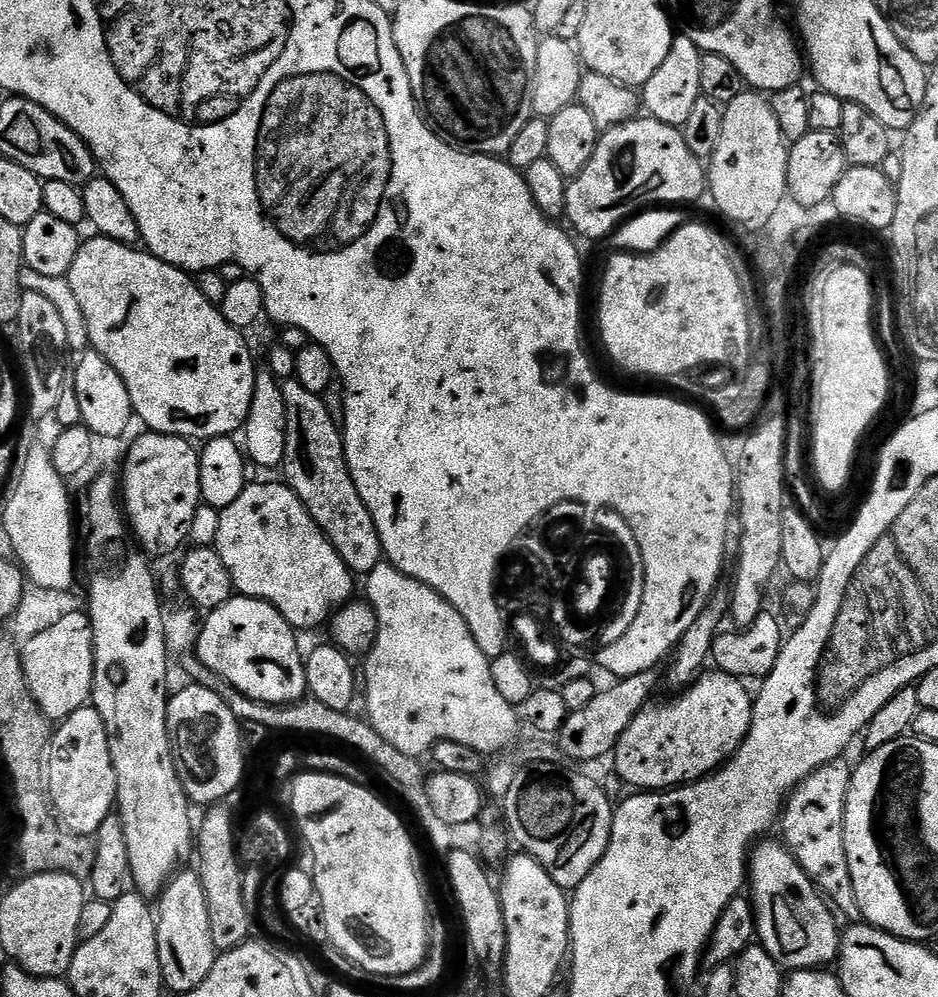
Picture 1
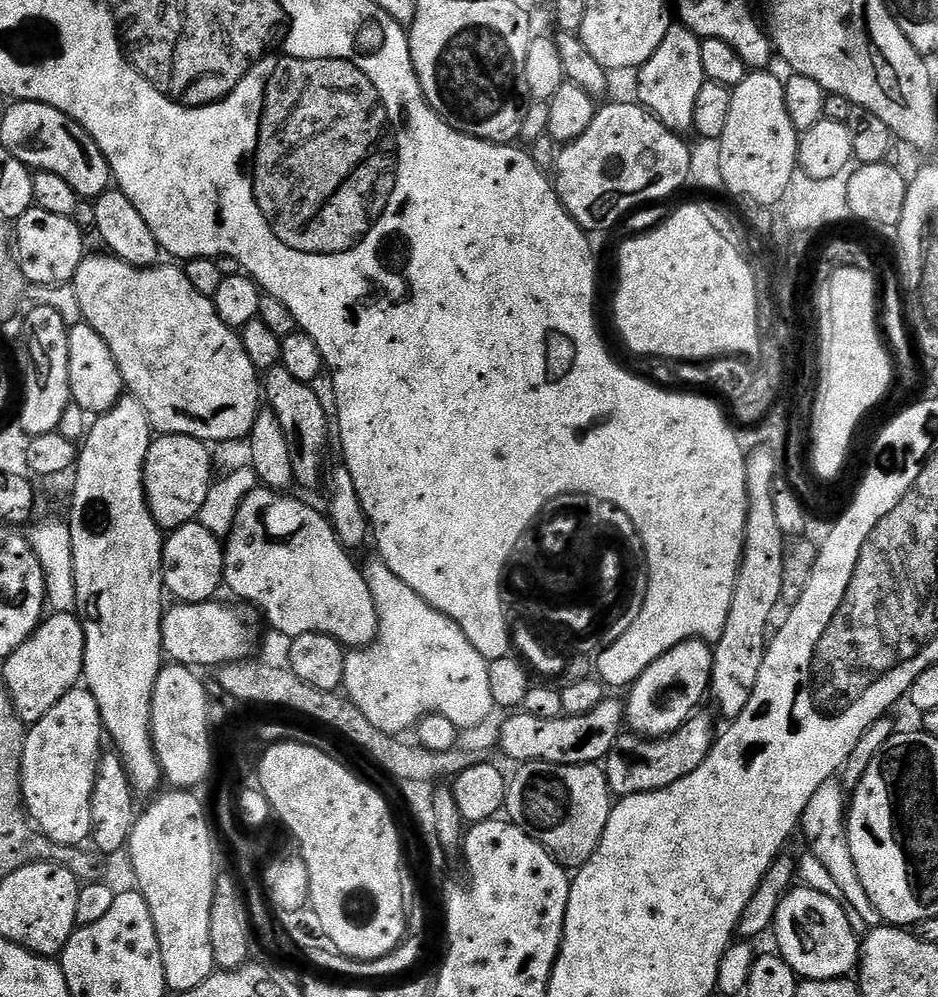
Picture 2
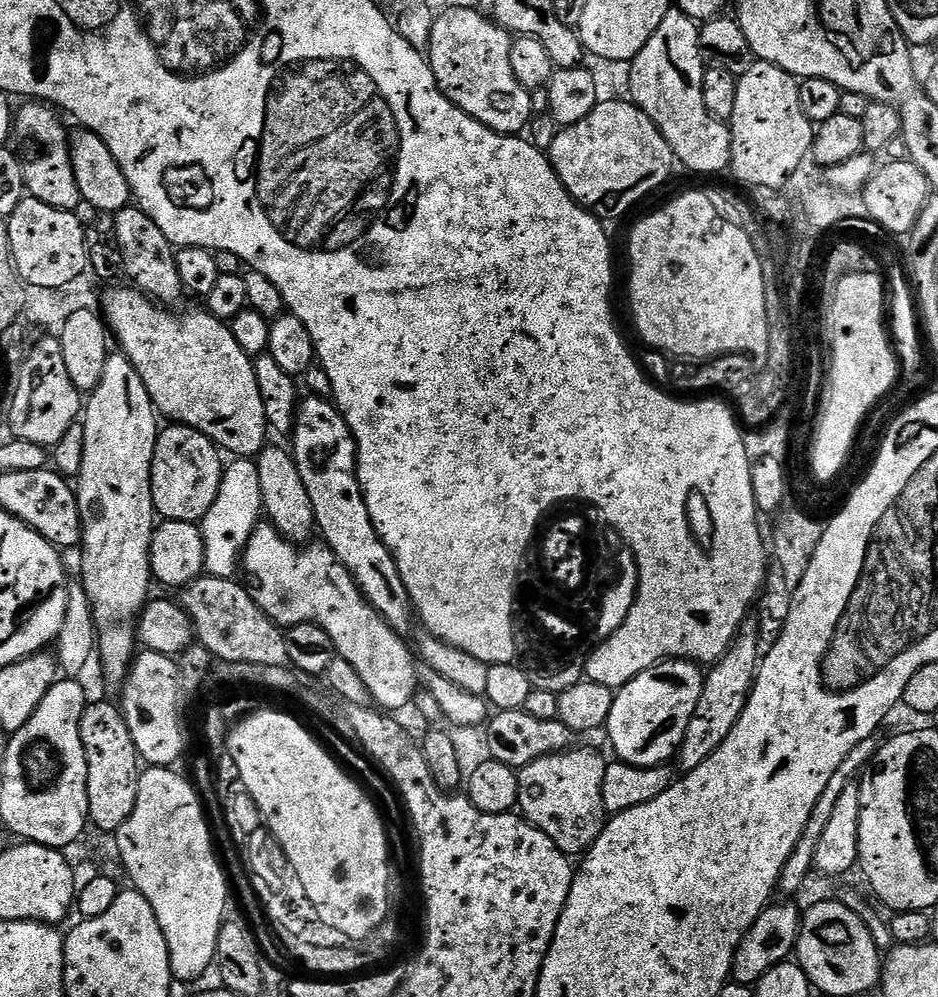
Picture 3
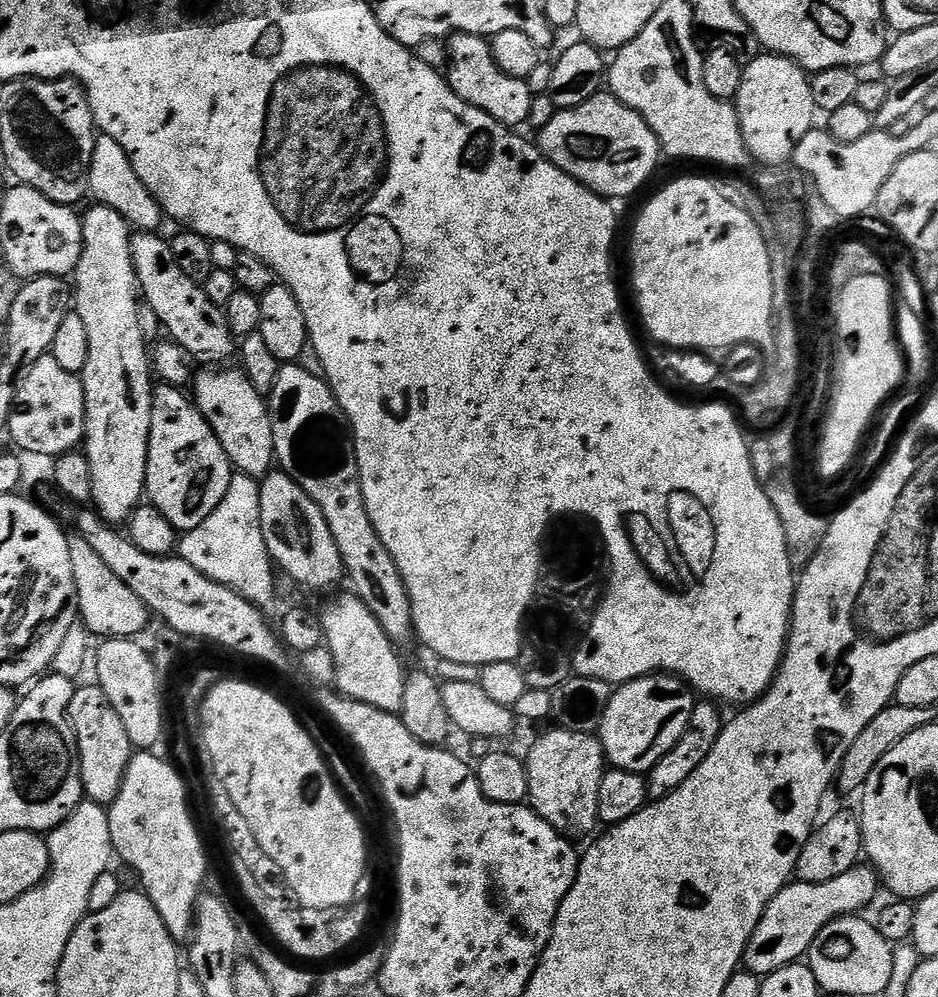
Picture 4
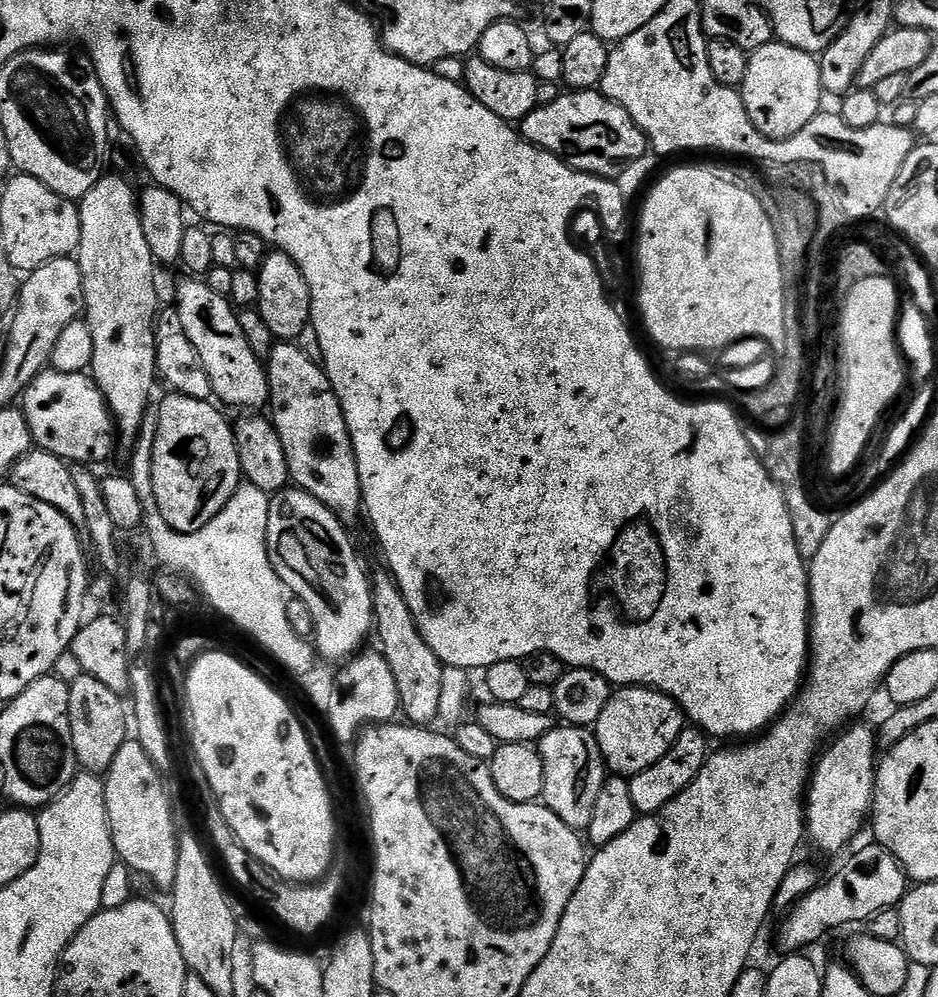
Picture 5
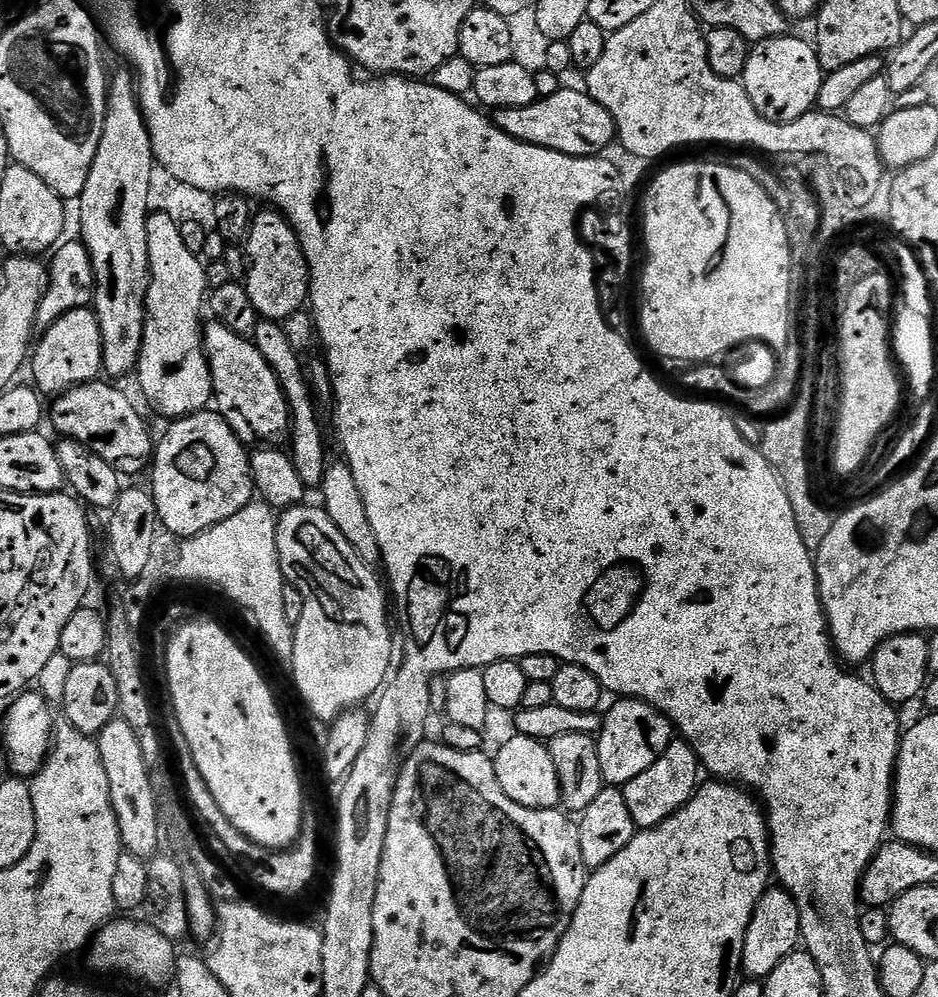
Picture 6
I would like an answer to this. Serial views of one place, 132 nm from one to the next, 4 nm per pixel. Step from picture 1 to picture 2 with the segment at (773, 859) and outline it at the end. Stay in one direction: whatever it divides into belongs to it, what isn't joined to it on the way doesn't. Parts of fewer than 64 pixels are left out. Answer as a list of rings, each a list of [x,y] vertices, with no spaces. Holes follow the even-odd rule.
[[[793,887],[778,906],[774,937],[778,947],[778,955],[796,971],[797,977],[805,980],[843,980],[857,971],[860,963],[861,937],[856,937],[857,925],[847,907],[835,895],[827,896],[816,888]]]

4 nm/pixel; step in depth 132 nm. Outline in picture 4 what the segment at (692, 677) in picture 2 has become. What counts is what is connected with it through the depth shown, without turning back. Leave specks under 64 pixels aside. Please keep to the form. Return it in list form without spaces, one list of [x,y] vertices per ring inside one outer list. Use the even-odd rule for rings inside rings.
[[[671,674],[640,676],[636,680],[631,680],[629,684],[619,685],[612,693],[610,706],[606,706],[606,714],[602,714],[598,733],[607,763],[613,768],[621,768],[627,772],[647,774],[676,745],[678,738],[682,738],[686,722],[690,722],[690,714],[697,703],[693,689],[689,688],[680,677]]]

